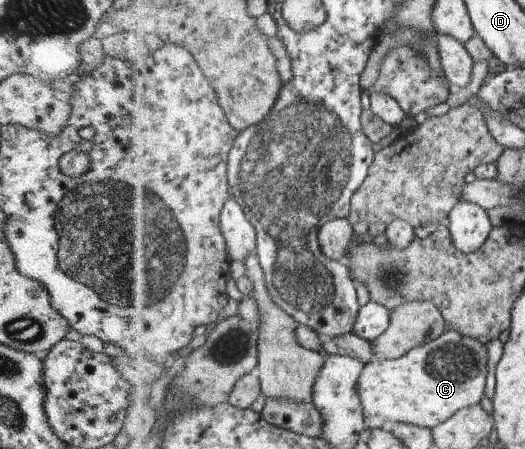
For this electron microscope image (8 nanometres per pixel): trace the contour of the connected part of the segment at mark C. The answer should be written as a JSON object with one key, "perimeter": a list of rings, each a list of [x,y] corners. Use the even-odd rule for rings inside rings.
{"perimeter":[[[447,330],[438,339],[415,347],[409,354],[395,359],[376,359],[365,365],[358,382],[358,391],[363,403],[367,429],[387,428],[398,422],[435,428],[448,421],[458,411],[478,406],[484,399],[488,377],[488,347],[479,339],[462,335],[462,332]]]}

